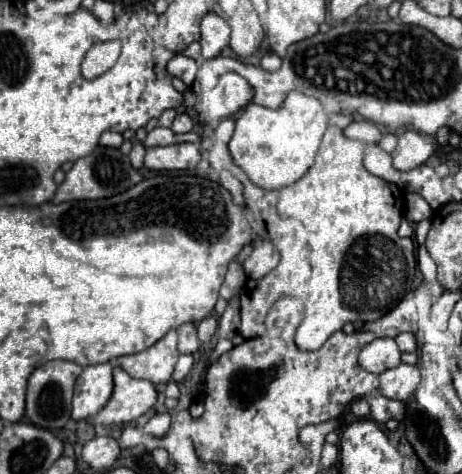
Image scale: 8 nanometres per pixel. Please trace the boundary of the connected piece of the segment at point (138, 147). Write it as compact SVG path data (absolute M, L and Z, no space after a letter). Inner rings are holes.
M136 142L134 148L132 148L132 152L128 154L128 158L130 158L130 162L132 162L132 166L134 166L136 170L140 170L142 164L144 164L144 152L146 152L146 148L144 148L140 142Z

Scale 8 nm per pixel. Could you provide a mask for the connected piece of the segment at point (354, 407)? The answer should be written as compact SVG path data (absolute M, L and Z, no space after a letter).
M356 398L352 404L350 404L350 410L356 418L367 418L370 415L370 406L364 398Z

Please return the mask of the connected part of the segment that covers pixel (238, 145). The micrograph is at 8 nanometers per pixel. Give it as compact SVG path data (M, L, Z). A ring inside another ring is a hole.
M288 92L280 108L264 108L248 104L236 120L236 130L230 140L234 162L260 188L282 188L302 178L314 164L320 140L328 128L328 114L322 104L302 92Z

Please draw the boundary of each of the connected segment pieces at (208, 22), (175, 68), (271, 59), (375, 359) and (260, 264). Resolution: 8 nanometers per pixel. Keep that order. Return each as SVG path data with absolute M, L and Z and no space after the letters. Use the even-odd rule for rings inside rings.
M208 12L200 22L200 44L202 44L202 56L206 60L218 56L222 48L230 42L230 26L228 22L218 16L216 12Z
M182 54L174 56L170 62L168 62L168 72L176 78L180 78L188 88L192 88L194 80L196 80L196 72L198 72L198 64L192 60L192 58L186 58Z
M268 52L268 54L264 54L262 56L262 60L260 60L260 66L264 68L264 70L278 70L280 68L280 56L278 54L274 54L274 52Z
M378 338L360 350L358 364L372 374L382 374L400 364L400 350L392 338Z
M258 240L258 242L254 242L252 248L254 248L252 254L246 258L246 262L242 266L244 266L246 276L260 280L270 270L274 270L274 266L278 266L280 254L278 254L278 248L274 244L270 244L270 240Z

